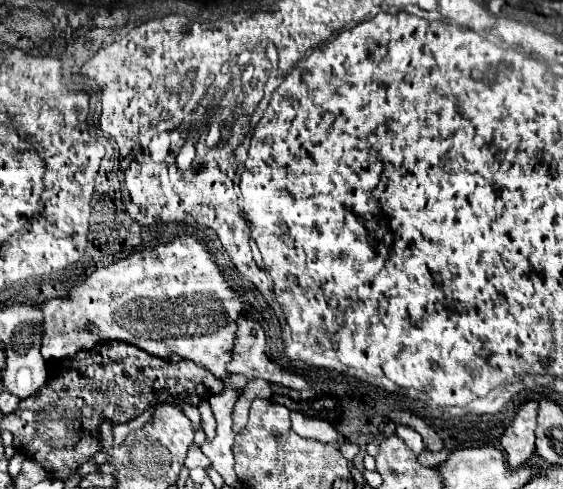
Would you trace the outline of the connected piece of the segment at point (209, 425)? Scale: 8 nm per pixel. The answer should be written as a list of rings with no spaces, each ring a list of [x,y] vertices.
[[[200,400],[198,408],[200,408],[200,414],[202,414],[202,428],[204,428],[206,436],[208,438],[214,438],[214,434],[216,434],[216,420],[214,420],[214,414],[212,414],[210,404],[206,400]]]

